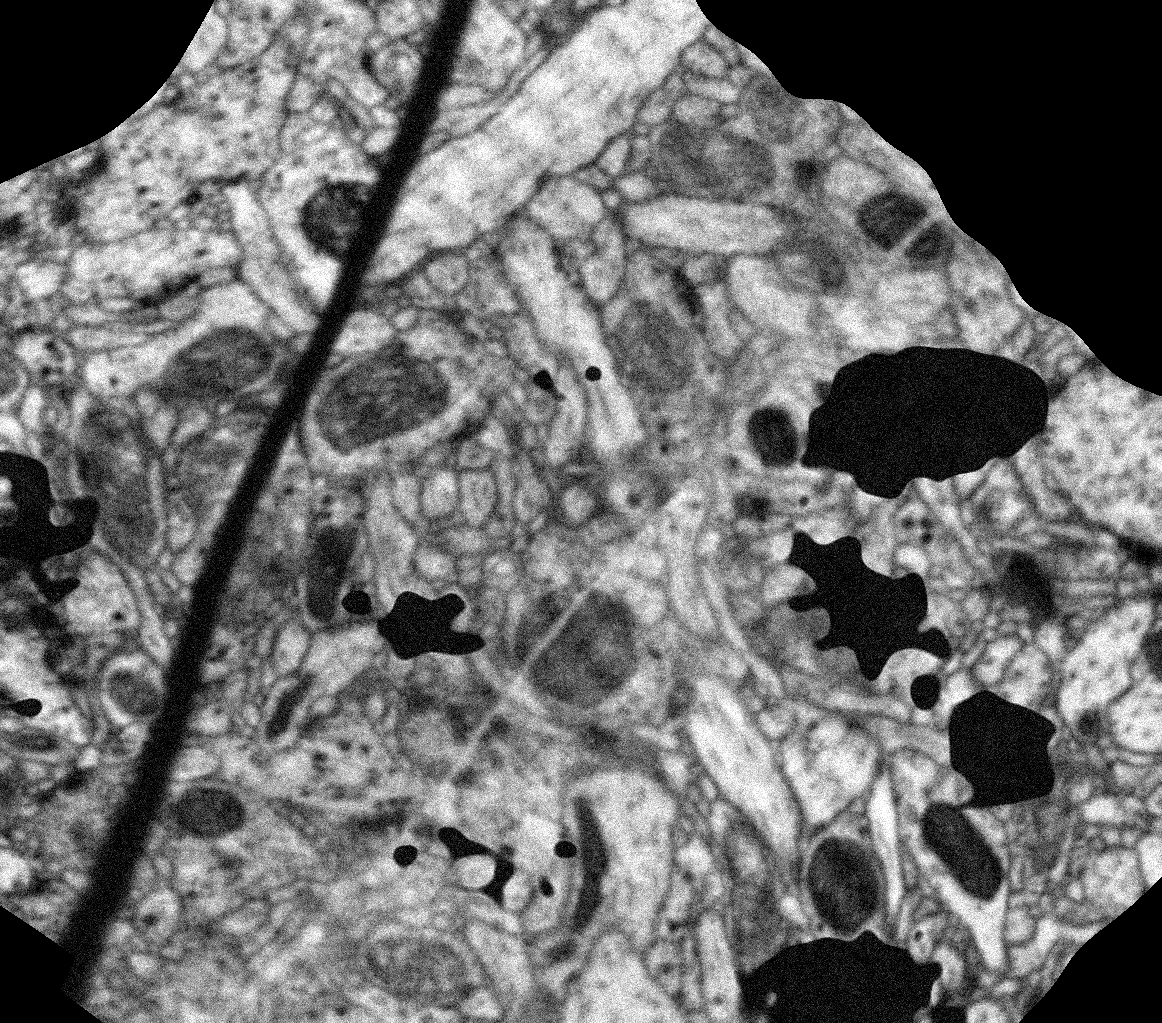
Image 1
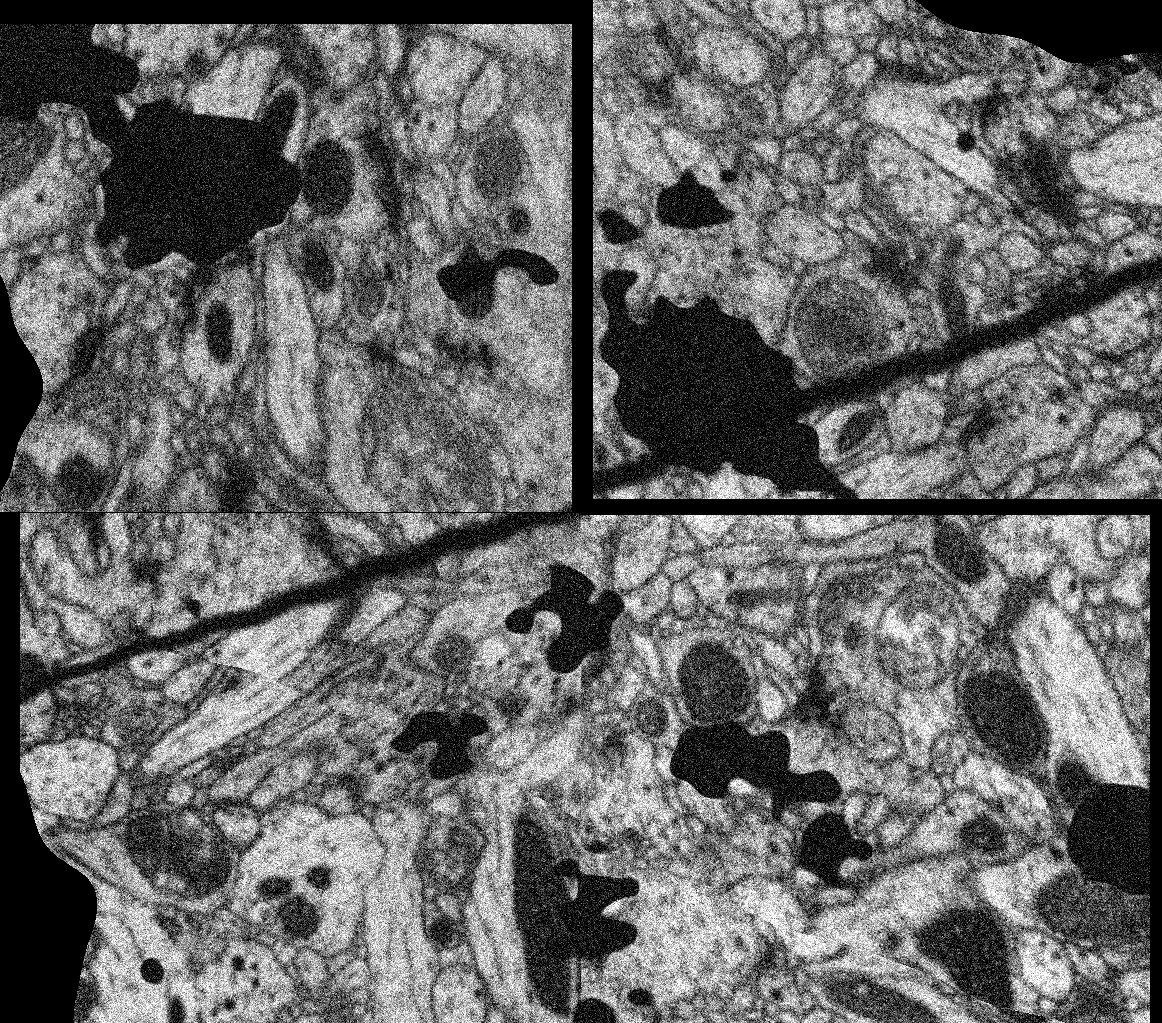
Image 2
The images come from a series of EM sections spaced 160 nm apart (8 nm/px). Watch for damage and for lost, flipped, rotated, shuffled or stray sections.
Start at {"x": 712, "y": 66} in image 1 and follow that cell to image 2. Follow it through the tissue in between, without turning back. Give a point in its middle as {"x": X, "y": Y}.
{"x": 774, "y": 5}

